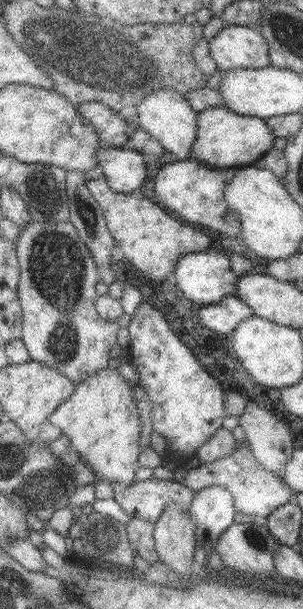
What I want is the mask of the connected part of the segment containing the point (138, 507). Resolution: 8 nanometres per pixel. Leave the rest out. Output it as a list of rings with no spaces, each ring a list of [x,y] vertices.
[[[156,476],[136,482],[131,486],[115,481],[114,497],[123,508],[137,519],[150,520],[154,524],[169,503],[178,504],[186,513],[196,495],[196,491],[183,483]]]

